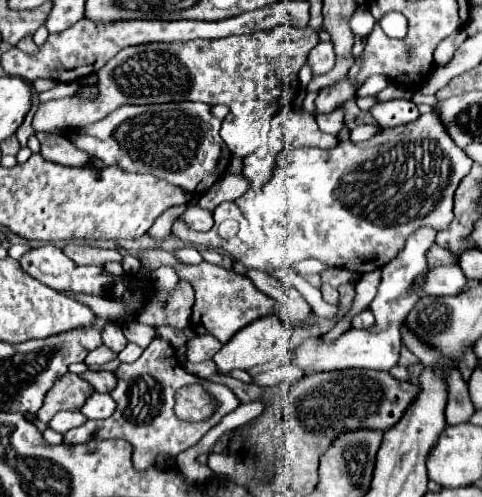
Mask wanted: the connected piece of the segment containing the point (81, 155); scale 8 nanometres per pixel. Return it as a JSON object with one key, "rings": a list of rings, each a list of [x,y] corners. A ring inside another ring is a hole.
{"rings":[[[39,132],[37,138],[41,142],[41,156],[49,162],[69,166],[69,168],[83,168],[91,160],[87,152],[75,148],[73,142],[69,142],[67,138],[63,138],[59,134]]]}

